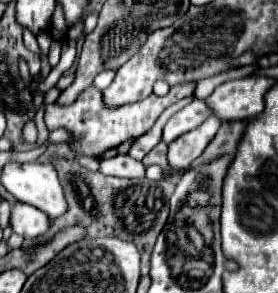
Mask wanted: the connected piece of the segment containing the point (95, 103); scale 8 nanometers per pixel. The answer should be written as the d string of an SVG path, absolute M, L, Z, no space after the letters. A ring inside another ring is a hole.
M90 85L88 89L84 89L80 93L80 97L72 103L72 105L58 105L58 103L50 103L46 105L46 111L44 111L44 123L48 129L58 129L58 127L66 127L74 133L74 143L70 145L72 151L76 153L76 157L80 155L88 155L88 157L98 157L100 153L108 151L108 149L114 149L118 145L122 145L126 139L130 137L140 137L144 135L154 123L156 119L162 115L162 111L192 95L196 89L196 85L174 85L168 95L164 97L156 97L156 95L148 95L146 99L142 101L136 101L132 105L122 105L118 109L108 109L104 107L102 103L102 93Z

